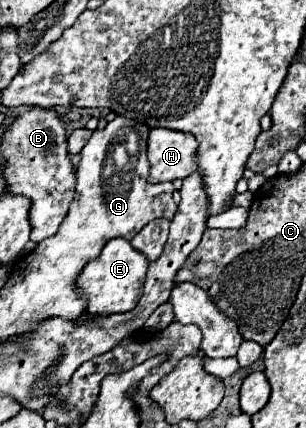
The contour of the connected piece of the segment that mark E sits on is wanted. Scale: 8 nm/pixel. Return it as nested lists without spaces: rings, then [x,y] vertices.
[[[117,237],[103,247],[97,259],[91,259],[83,267],[83,271],[75,281],[75,291],[87,301],[87,313],[91,315],[125,313],[137,305],[147,269],[149,269],[149,259],[141,251],[137,251],[129,241]]]

